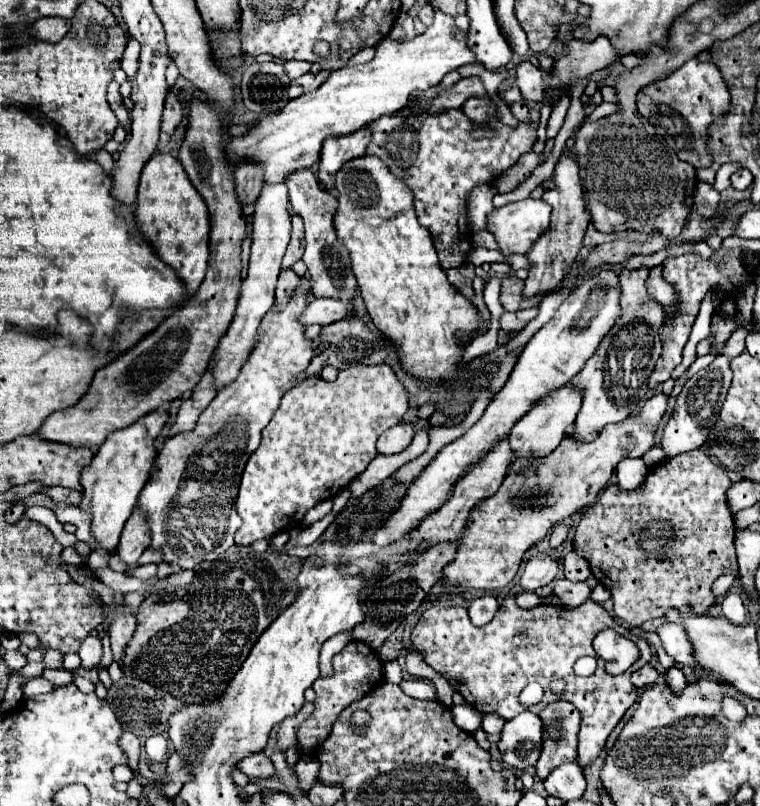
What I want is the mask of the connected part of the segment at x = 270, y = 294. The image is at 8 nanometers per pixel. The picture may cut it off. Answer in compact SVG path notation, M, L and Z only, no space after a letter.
M265 184L259 200L255 202L249 274L241 284L241 294L239 294L233 322L231 322L229 330L223 334L221 342L217 344L217 350L211 360L211 372L215 378L215 386L219 386L219 390L237 378L243 362L247 360L247 354L255 346L257 328L259 328L263 316L273 308L275 286L277 286L277 278L281 272L281 260L283 260L287 242L289 242L289 234L291 234L291 212L287 208L289 208L287 186L285 184Z

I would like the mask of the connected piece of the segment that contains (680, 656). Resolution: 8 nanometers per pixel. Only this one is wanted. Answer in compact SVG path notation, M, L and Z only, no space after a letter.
M663 624L657 632L663 648L667 650L667 654L677 660L679 666L689 666L695 670L697 678L715 678L717 682L727 682L721 674L709 670L709 668L703 668L697 660L695 660L695 652L691 648L691 642L687 638L687 632L683 628L683 624Z

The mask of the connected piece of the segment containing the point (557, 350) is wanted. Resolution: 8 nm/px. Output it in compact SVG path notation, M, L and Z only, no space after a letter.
M611 270L597 272L591 278L585 278L579 288L575 288L565 302L559 306L549 324L545 324L521 352L515 370L511 372L505 386L495 394L485 414L477 424L473 424L461 438L443 446L439 454L427 464L427 468L409 484L399 506L391 512L389 518L379 522L371 542L377 546L389 546L397 540L403 540L407 534L417 530L425 518L437 512L451 496L453 486L467 476L483 458L489 454L501 440L507 440L511 428L543 398L551 392L563 388L585 362L595 354L603 336L615 324L619 316L619 276Z

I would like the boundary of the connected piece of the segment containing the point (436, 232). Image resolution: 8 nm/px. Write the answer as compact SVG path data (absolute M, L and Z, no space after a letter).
M403 108L403 120L401 112L397 112L393 116L381 116L369 124L373 140L367 146L367 154L381 158L383 164L413 192L419 222L431 232L443 270L463 266L471 250L471 230L467 226L469 192L477 184L495 182L521 154L531 152L537 138L537 110L531 110L531 120L531 124L519 122L517 128L491 120L487 126L495 130L495 136L489 140L475 140L471 136L475 130L473 122L461 110L447 110L435 116Z

